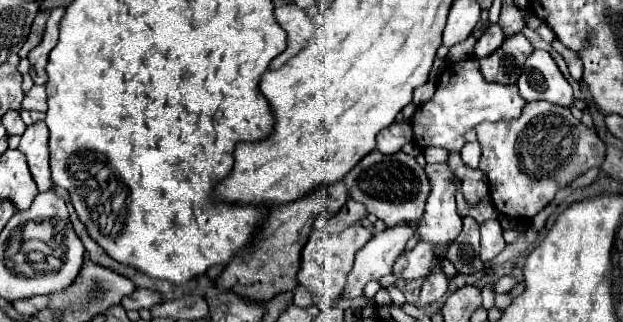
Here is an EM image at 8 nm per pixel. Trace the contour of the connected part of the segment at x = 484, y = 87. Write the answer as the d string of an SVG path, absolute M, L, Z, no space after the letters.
M475 57L449 63L441 73L437 91L431 101L417 107L413 113L411 125L415 133L415 145L425 147L443 147L447 151L461 151L465 145L465 133L473 131L483 121L509 121L521 115L525 99L519 95L517 85L499 85L487 83L479 71L479 61Z

